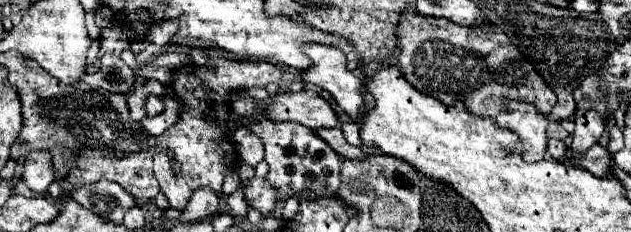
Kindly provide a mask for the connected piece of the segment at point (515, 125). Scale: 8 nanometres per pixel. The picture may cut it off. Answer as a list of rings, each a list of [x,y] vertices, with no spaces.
[[[510,101],[506,107],[508,107],[508,111],[500,113],[496,117],[498,127],[518,133],[524,149],[535,151],[535,154],[523,156],[524,160],[526,162],[537,162],[546,155],[548,119],[534,105],[528,105],[528,103]]]

